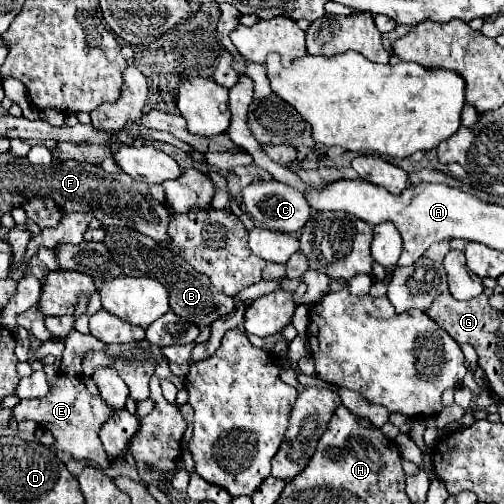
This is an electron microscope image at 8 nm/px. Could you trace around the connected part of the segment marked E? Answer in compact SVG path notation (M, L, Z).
M43 365L43 371L49 377L51 391L41 399L21 399L13 407L13 413L15 413L17 421L31 419L31 421L39 423L41 427L45 427L53 433L57 449L61 449L65 453L71 453L75 459L89 459L97 467L107 469L109 461L105 457L105 451L101 449L99 429L105 421L109 421L111 409L105 405L105 401L101 401L101 397L95 397L85 389L81 377L77 377L77 375L71 377L71 375L59 373L59 369L53 367L53 365Z

